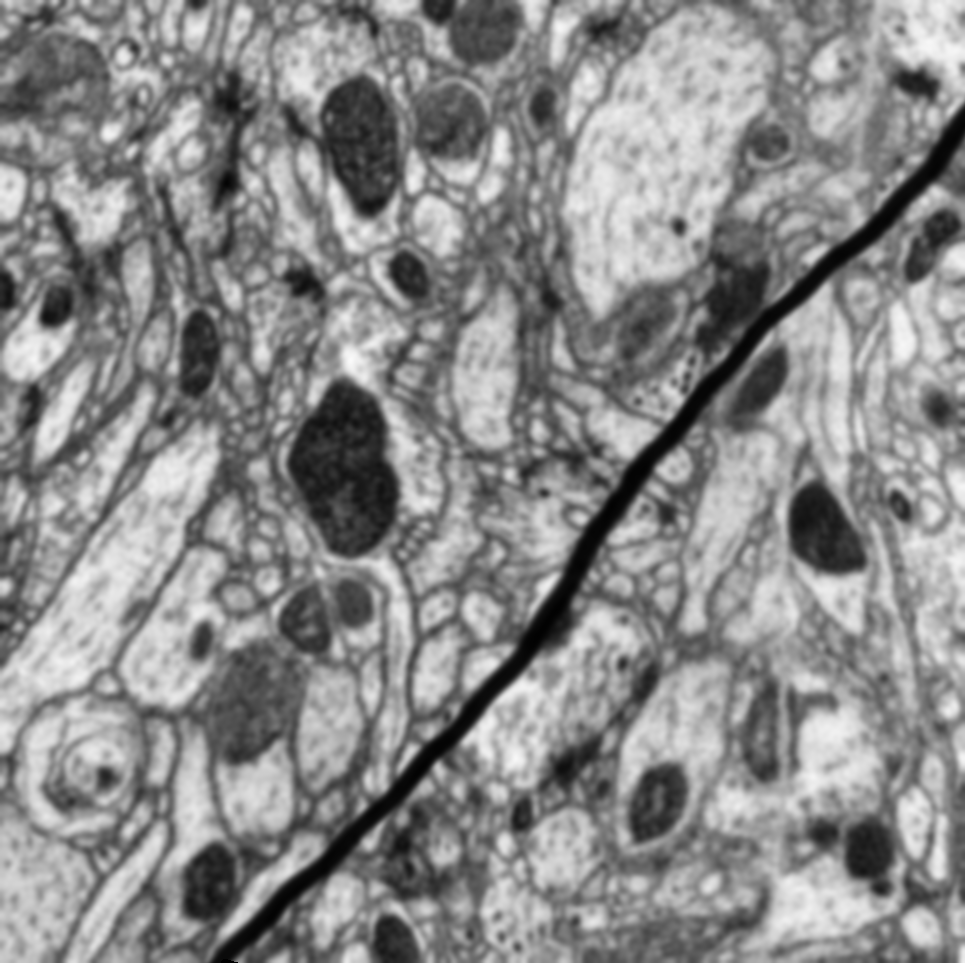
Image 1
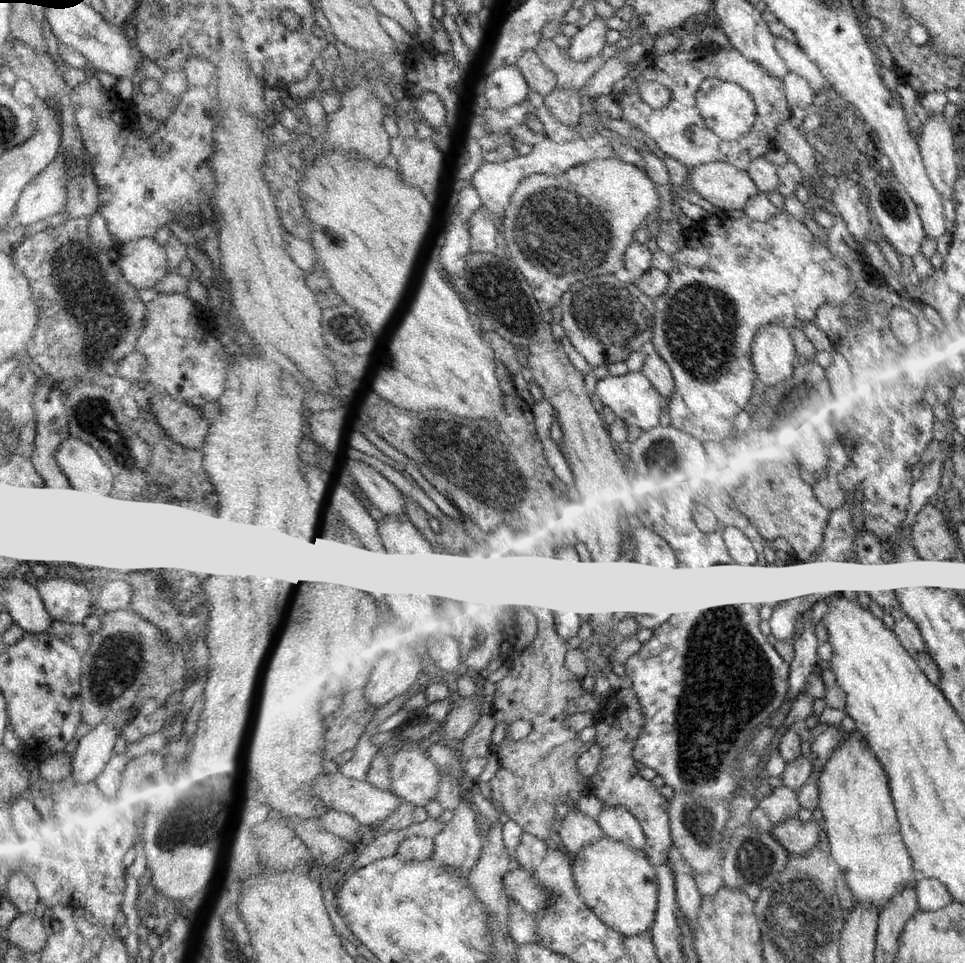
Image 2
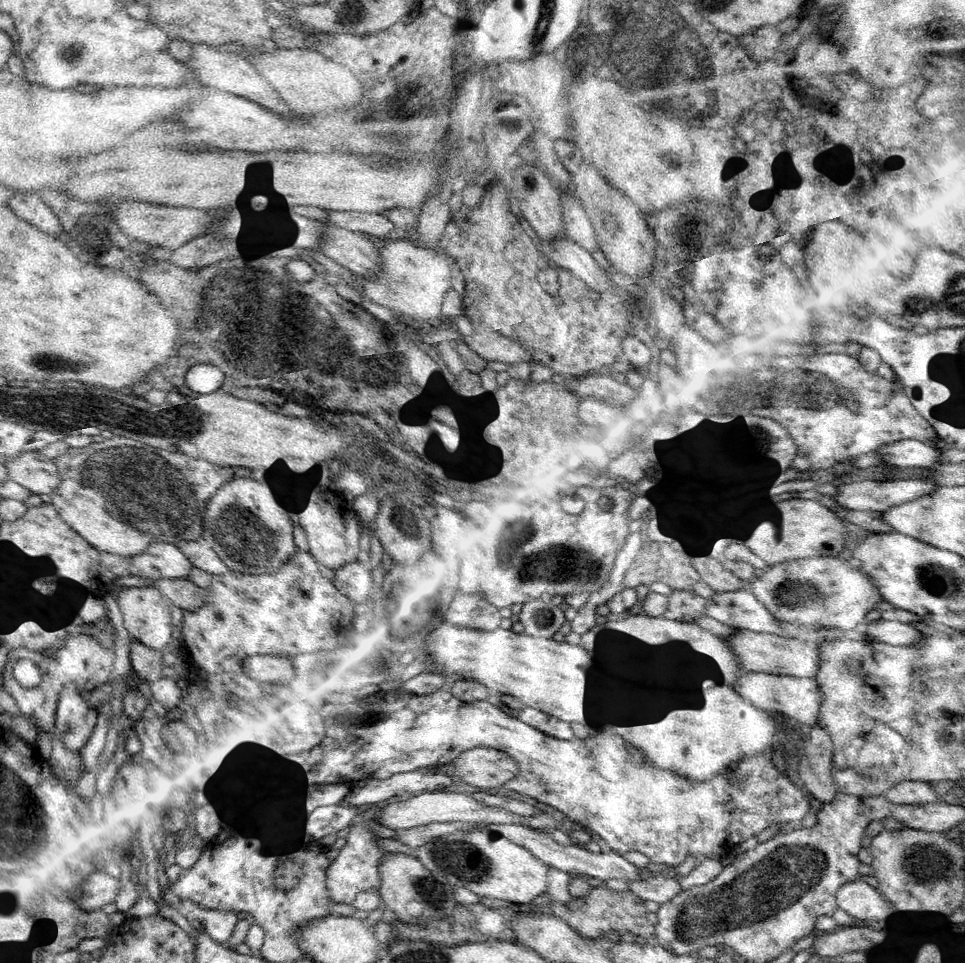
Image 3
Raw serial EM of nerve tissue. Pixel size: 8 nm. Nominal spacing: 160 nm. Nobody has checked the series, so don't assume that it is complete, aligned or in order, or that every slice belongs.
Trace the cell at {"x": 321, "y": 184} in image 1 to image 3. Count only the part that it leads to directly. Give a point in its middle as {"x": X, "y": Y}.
{"x": 265, "y": 668}

